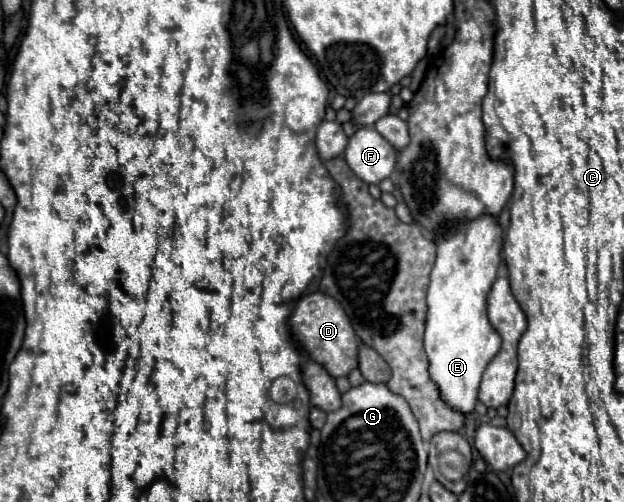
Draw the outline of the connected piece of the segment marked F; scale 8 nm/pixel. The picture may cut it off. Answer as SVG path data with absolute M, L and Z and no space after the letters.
M361 127L345 149L345 161L351 171L365 183L381 183L391 177L397 163L397 151L369 127Z

